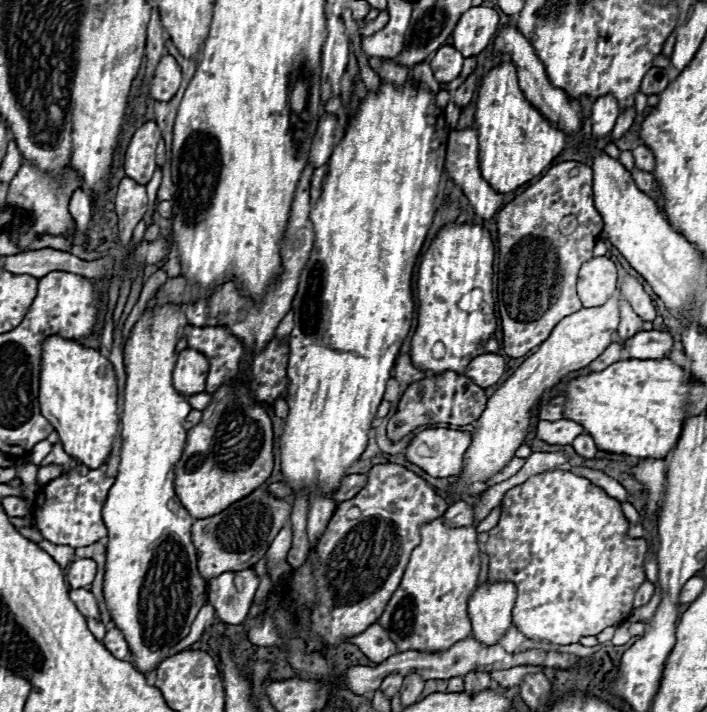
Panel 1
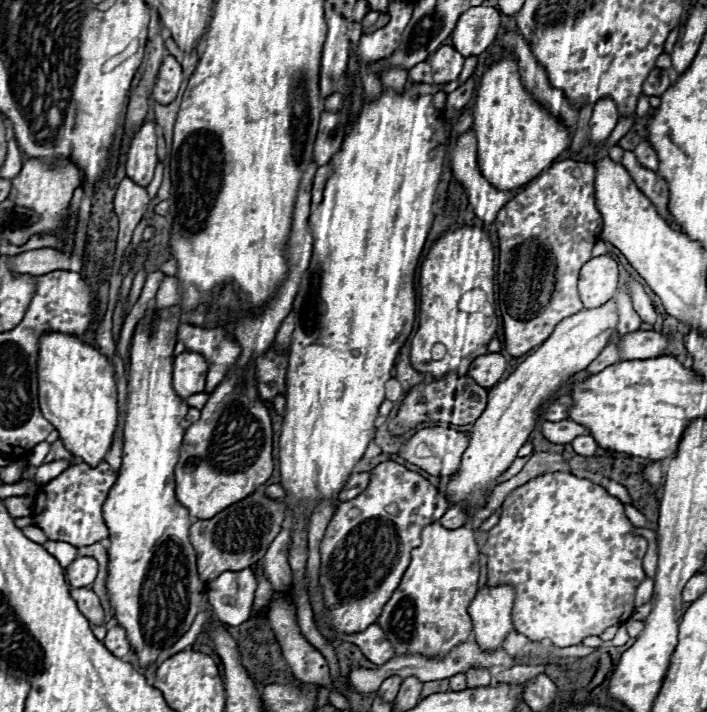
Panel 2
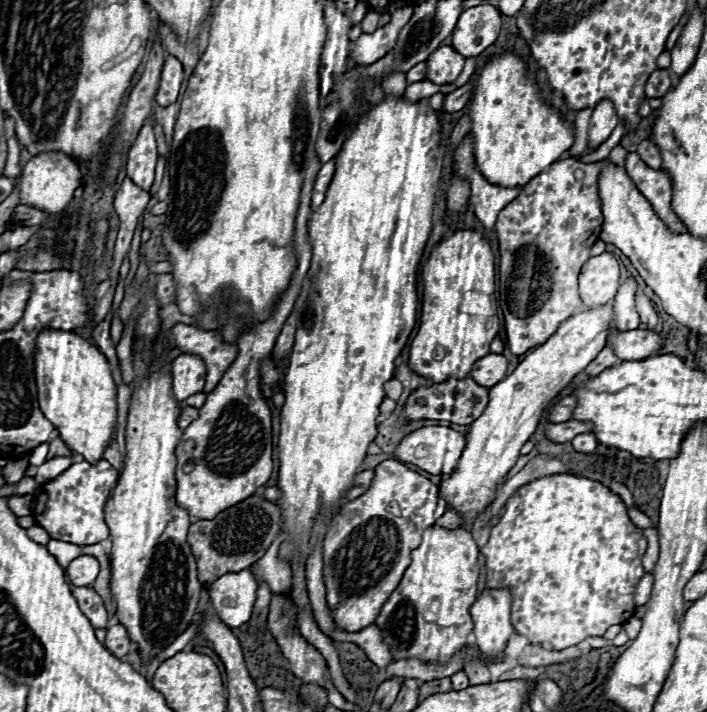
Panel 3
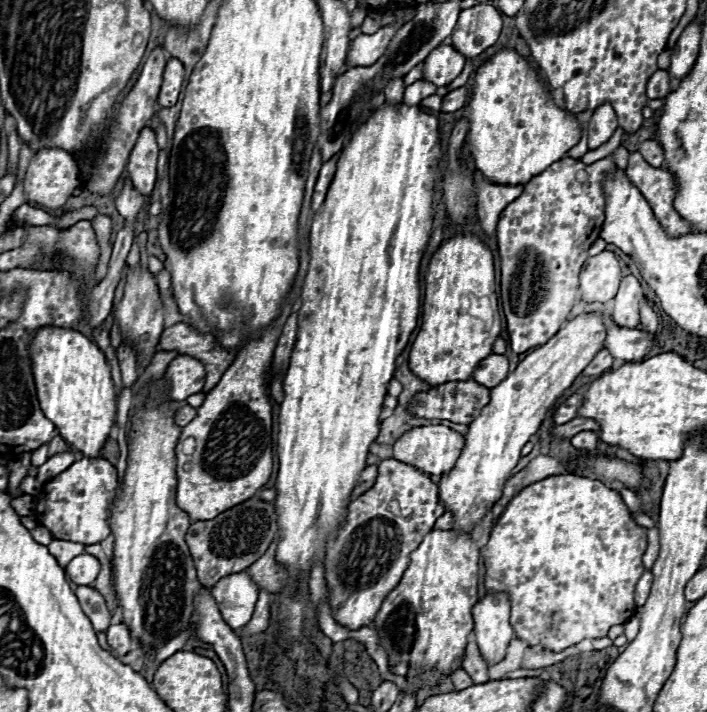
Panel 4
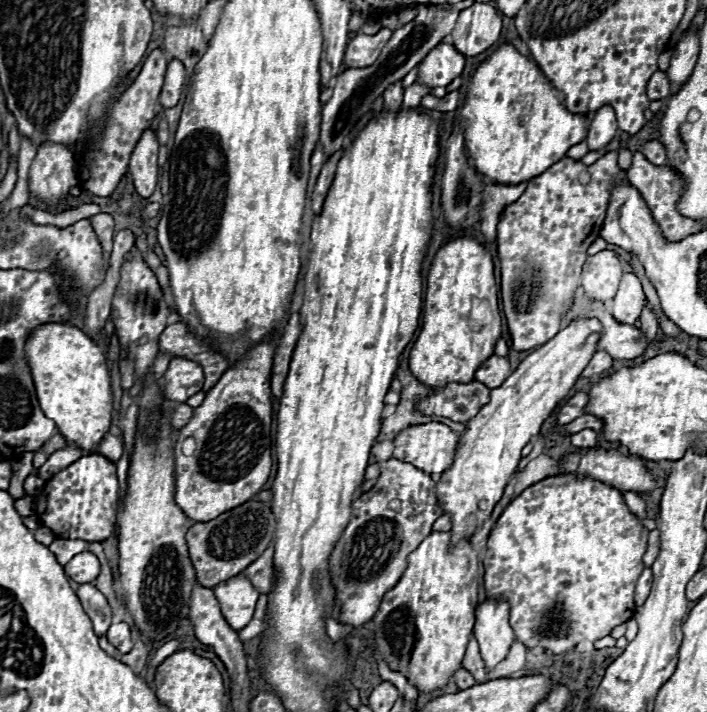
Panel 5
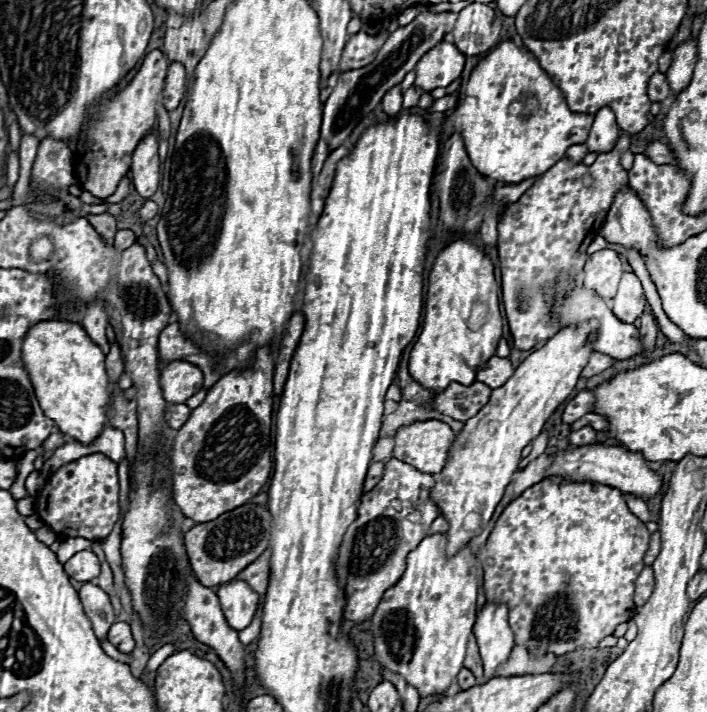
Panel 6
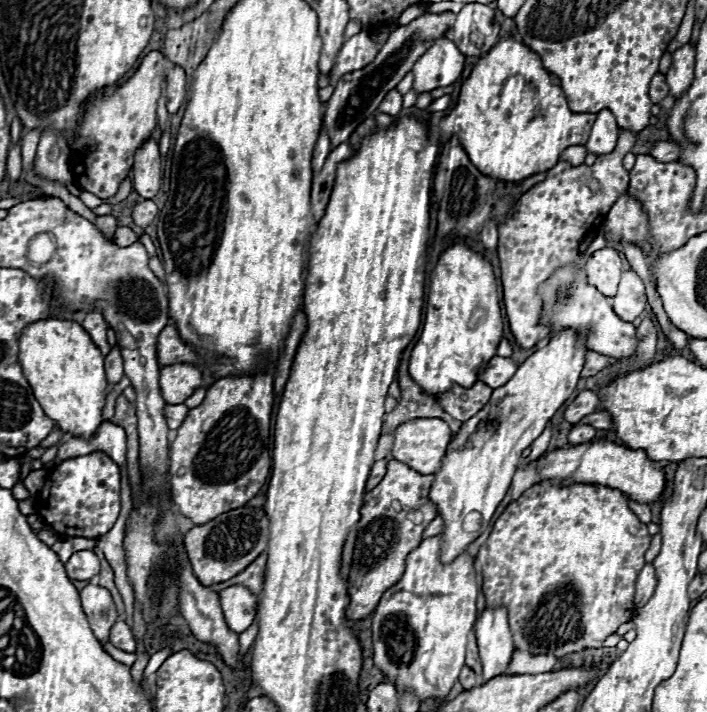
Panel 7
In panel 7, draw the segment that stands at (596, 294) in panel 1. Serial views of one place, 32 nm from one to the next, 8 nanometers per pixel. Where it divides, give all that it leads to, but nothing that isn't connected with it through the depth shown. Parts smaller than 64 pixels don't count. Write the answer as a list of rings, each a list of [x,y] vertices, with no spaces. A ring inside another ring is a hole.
[[[602,248],[594,252],[588,258],[584,270],[588,276],[588,284],[596,286],[604,296],[612,298],[616,294],[622,274],[622,260],[614,248]]]

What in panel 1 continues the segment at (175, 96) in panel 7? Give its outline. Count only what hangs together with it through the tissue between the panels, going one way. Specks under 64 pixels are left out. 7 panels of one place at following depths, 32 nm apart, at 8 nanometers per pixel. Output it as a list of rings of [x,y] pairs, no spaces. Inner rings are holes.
[[[162,56],[150,86],[150,98],[158,102],[170,102],[178,92],[180,82],[182,82],[182,72],[178,62],[172,56]]]

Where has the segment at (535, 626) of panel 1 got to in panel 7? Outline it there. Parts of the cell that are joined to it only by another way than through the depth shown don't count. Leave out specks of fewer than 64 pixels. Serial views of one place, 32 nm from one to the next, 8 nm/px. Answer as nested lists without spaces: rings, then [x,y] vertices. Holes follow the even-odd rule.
[[[548,482],[534,484],[516,502],[508,504],[508,508],[496,520],[488,540],[480,546],[480,552],[476,556],[476,566],[480,566],[480,572],[482,572],[482,578],[484,578],[482,590],[486,594],[486,606],[508,610],[508,622],[510,622],[510,630],[512,630],[512,636],[514,636],[514,646],[518,650],[526,650],[526,652],[528,650],[546,650],[546,652],[554,654],[556,658],[562,658],[562,656],[578,652],[578,650],[602,648],[602,642],[610,634],[614,634],[620,624],[632,620],[632,616],[634,616],[634,582],[636,582],[638,572],[646,564],[644,552],[648,550],[650,540],[652,540],[652,536],[648,534],[646,524],[642,524],[638,520],[638,516],[630,510],[628,496],[620,490],[600,486],[600,484],[572,484],[572,486],[566,486],[566,488],[558,488],[558,486],[552,486]]]

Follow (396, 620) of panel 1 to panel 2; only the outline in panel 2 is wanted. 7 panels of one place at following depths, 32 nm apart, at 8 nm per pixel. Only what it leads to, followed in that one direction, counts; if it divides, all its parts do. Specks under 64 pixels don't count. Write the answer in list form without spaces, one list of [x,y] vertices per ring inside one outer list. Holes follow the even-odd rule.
[[[434,522],[422,530],[422,544],[412,550],[412,562],[400,586],[376,620],[394,648],[394,656],[424,654],[440,658],[468,640],[472,632],[468,606],[478,590],[478,554],[472,528],[448,530]]]

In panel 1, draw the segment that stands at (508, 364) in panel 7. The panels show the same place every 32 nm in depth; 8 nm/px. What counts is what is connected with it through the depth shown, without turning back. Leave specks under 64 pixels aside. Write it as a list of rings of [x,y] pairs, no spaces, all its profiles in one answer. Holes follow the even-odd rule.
[[[482,354],[482,356],[476,356],[468,364],[464,376],[472,378],[474,384],[478,384],[482,388],[490,388],[500,380],[500,376],[504,374],[504,368],[506,368],[506,362],[502,356]]]

